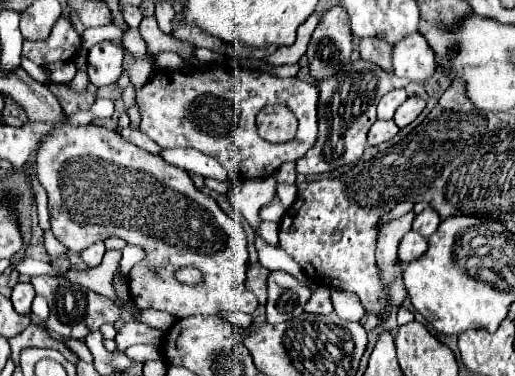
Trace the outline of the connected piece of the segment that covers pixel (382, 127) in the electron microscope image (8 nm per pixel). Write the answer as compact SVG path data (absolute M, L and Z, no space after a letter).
M377 120L371 130L369 130L369 144L371 146L377 146L381 142L387 142L391 140L395 134L399 132L399 126L395 122L383 122L383 120Z

